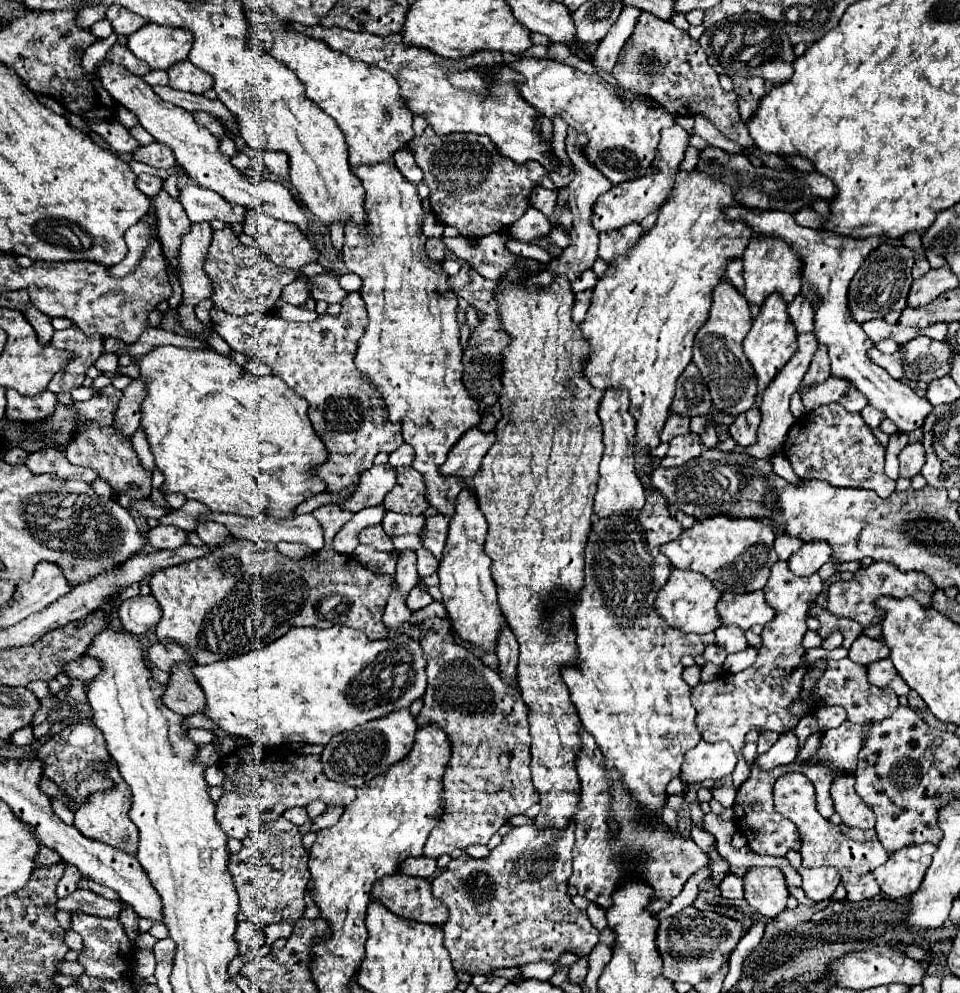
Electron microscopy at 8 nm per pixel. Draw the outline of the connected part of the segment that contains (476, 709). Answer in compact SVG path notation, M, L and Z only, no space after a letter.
M435 617L425 619L417 625L423 629L423 637L419 639L419 645L427 659L427 691L423 695L425 707L417 715L419 727L433 721L437 723L451 739L451 759L447 763L447 771L443 777L445 787L445 811L443 817L429 835L429 841L425 843L423 855L427 857L439 857L445 853L451 853L453 849L465 849L471 845L487 845L493 833L499 831L501 825L505 825L513 815L525 813L533 803L539 801L539 793L533 787L531 773L529 773L529 761L531 761L531 737L529 737L529 709L525 707L525 701L521 701L521 693L517 687L505 685L497 671L487 667L479 657L475 657L465 647L461 649L459 643L453 639L453 631L447 619Z

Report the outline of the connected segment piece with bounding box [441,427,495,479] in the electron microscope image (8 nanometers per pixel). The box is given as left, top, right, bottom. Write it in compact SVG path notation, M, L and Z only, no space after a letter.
M469 429L449 451L447 461L441 465L441 475L453 475L459 479L469 479L479 471L481 459L495 441L495 433L483 433L481 429Z

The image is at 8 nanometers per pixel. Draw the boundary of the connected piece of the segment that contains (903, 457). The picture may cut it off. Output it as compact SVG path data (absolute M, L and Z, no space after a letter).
M913 443L907 445L901 453L899 453L899 477L915 477L917 473L921 473L923 465L925 465L925 449L921 443Z

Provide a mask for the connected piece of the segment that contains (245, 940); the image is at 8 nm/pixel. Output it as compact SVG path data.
M241 921L237 925L235 939L239 943L239 953L249 953L251 949L265 945L265 933L253 925L253 921Z

